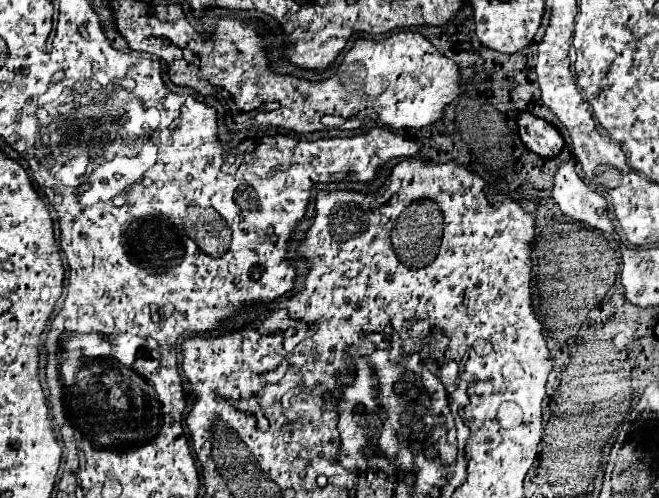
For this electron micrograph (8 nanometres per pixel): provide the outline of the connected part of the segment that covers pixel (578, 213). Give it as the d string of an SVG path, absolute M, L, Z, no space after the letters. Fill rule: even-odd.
M562 163L554 175L554 201L562 213L592 229L614 229L608 217L608 203L576 175L572 163Z

